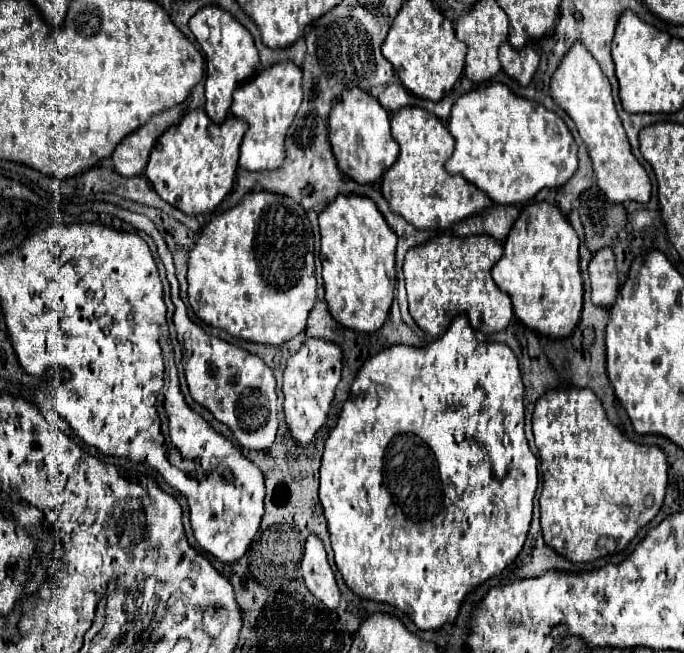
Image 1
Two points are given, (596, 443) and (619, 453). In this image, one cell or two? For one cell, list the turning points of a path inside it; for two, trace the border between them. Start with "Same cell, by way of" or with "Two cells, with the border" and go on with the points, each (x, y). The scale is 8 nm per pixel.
Same cell, by way of (607, 448)

